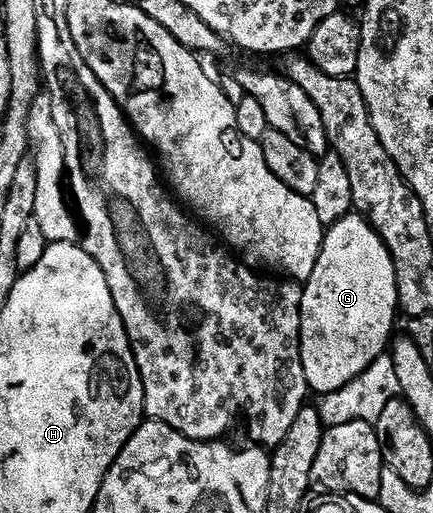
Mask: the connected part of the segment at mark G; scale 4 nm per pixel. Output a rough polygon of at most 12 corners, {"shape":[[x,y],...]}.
{"shape":[[360,215],[328,226],[303,285],[310,390],[386,352],[395,263]]}

